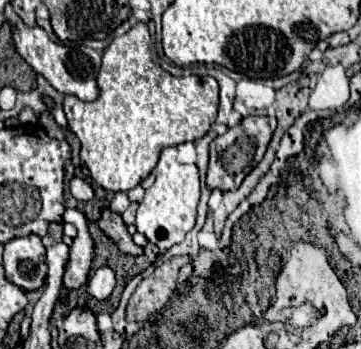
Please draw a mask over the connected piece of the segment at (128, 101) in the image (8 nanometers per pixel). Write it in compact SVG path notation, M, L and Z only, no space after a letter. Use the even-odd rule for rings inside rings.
M137 23L129 33L111 41L103 53L101 71L97 75L101 95L97 101L81 101L75 95L65 95L65 115L69 119L69 129L81 141L81 161L87 165L91 177L105 191L129 191L139 185L157 165L159 153L165 147L179 145L185 141L201 139L211 123L215 123L219 107L219 85L213 77L173 77L163 71L155 61L151 51L151 35L145 23Z

